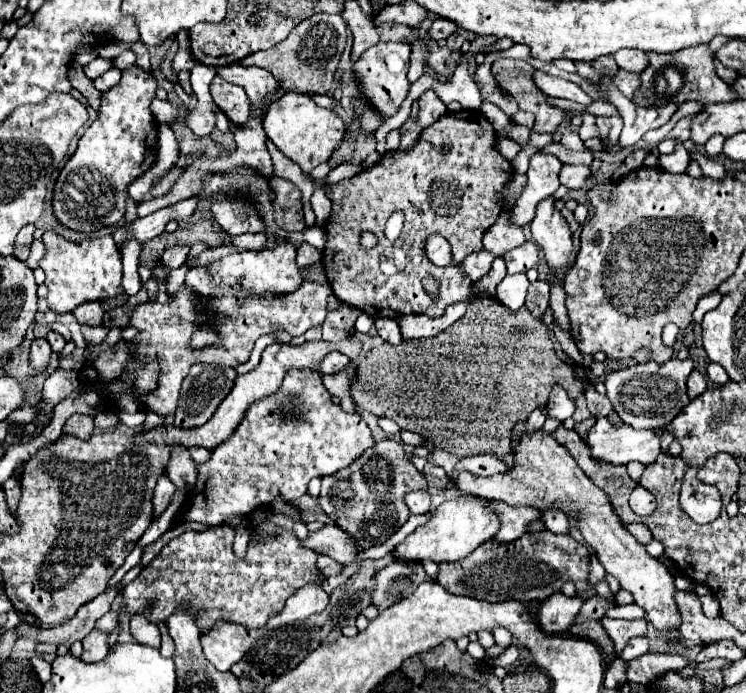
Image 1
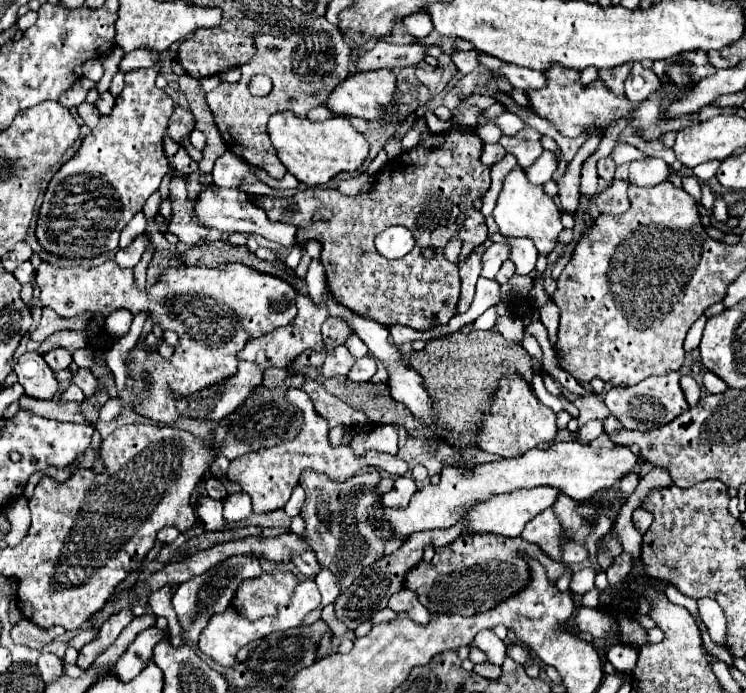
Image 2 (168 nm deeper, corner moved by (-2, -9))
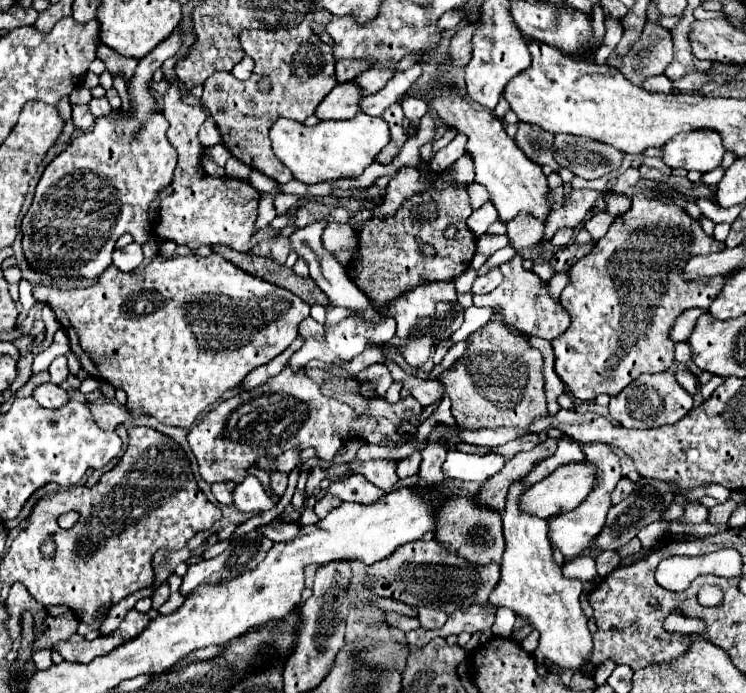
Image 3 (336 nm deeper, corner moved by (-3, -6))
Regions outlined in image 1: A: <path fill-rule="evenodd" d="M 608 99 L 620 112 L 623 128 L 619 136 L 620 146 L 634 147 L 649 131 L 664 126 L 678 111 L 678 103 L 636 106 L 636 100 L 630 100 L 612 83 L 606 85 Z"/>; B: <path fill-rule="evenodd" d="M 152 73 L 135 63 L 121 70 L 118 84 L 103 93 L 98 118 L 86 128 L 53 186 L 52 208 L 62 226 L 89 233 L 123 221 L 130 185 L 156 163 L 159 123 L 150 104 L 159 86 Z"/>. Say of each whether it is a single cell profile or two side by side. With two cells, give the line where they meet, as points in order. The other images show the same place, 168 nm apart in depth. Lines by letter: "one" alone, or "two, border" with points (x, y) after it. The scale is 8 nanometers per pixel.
A: one
B: one

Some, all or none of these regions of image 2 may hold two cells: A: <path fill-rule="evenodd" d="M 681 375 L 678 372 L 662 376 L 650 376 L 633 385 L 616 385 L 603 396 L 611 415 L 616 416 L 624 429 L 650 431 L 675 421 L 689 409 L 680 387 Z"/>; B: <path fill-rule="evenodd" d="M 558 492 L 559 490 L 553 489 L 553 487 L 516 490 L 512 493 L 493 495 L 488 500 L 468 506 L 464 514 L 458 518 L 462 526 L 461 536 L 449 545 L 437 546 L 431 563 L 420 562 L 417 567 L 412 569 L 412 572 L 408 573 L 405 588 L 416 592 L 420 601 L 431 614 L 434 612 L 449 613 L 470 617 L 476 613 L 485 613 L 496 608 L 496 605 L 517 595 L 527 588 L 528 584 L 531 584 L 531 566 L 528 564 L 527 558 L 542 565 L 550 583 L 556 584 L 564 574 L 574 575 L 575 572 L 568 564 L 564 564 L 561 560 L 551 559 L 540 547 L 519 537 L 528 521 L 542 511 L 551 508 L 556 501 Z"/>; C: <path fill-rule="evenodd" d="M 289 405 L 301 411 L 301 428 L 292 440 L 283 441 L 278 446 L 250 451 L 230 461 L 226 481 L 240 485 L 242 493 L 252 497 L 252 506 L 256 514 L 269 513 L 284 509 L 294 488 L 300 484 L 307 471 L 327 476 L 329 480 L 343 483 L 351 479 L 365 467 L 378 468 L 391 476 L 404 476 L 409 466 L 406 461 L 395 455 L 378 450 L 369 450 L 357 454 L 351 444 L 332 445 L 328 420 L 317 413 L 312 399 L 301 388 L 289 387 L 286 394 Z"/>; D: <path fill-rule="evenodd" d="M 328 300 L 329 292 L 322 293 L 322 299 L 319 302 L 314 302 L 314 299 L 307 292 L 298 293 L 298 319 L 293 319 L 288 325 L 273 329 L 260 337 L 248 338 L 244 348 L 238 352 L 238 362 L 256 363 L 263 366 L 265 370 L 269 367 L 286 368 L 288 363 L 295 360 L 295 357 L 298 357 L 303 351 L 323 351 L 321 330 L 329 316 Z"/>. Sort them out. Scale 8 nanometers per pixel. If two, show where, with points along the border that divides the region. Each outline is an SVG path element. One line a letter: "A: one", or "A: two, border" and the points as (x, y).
A: one
B: two, border (461, 536), (494, 532), (497, 535), (518, 537)
C: one
D: one

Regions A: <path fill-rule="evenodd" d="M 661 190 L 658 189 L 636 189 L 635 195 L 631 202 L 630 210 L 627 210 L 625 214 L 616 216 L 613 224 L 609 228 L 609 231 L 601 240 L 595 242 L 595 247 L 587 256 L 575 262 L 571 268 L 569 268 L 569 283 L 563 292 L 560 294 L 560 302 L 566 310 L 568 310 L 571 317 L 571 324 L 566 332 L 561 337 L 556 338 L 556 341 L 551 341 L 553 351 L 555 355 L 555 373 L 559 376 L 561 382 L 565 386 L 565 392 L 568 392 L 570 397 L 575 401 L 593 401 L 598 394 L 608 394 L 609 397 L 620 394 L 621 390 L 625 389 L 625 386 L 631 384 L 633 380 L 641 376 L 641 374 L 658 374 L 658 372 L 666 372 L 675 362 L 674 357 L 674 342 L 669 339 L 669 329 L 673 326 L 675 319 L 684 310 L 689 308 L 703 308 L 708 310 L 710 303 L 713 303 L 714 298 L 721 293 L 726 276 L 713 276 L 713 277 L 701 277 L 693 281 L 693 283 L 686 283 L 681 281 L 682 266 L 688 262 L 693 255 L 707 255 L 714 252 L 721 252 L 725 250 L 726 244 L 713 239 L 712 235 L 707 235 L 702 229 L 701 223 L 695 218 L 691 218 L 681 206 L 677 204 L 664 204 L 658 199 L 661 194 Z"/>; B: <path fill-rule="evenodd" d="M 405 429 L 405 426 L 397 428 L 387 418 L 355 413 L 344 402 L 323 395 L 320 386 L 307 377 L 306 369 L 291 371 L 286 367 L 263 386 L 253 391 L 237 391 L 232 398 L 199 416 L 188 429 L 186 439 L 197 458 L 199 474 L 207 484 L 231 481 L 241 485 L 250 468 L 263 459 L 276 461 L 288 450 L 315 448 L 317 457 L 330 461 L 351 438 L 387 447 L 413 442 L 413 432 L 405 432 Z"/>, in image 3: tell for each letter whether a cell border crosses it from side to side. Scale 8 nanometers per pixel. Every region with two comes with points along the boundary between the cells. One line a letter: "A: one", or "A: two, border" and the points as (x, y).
A: one
B: one

